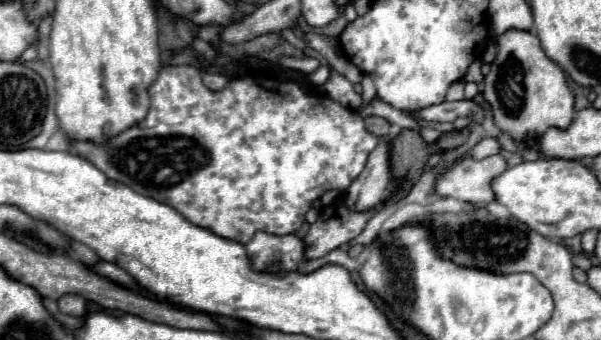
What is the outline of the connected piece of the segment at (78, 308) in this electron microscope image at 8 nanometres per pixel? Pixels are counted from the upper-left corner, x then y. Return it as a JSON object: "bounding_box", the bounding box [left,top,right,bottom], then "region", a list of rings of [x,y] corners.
{"bounding_box":[58,293,86,317],"region":[[[68,293],[58,299],[58,307],[62,313],[68,313],[72,317],[82,317],[86,313],[86,299],[82,295]]]}

